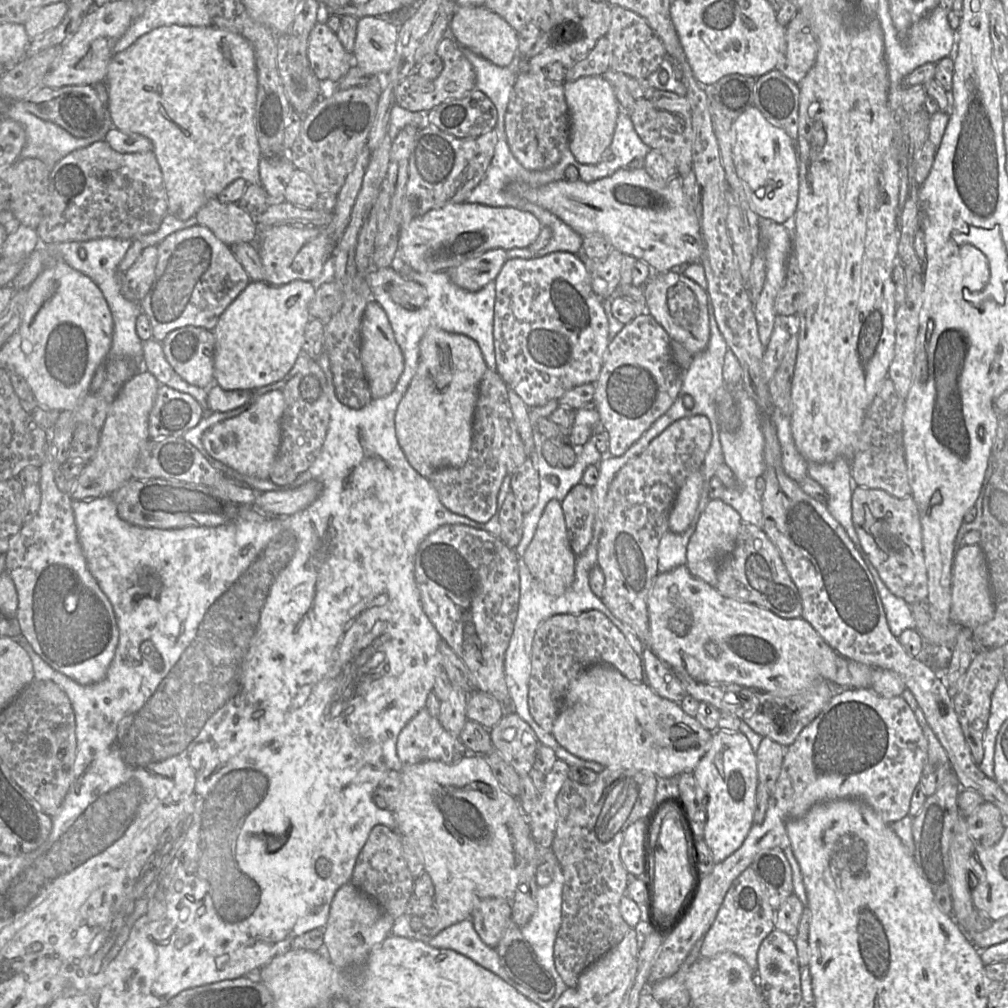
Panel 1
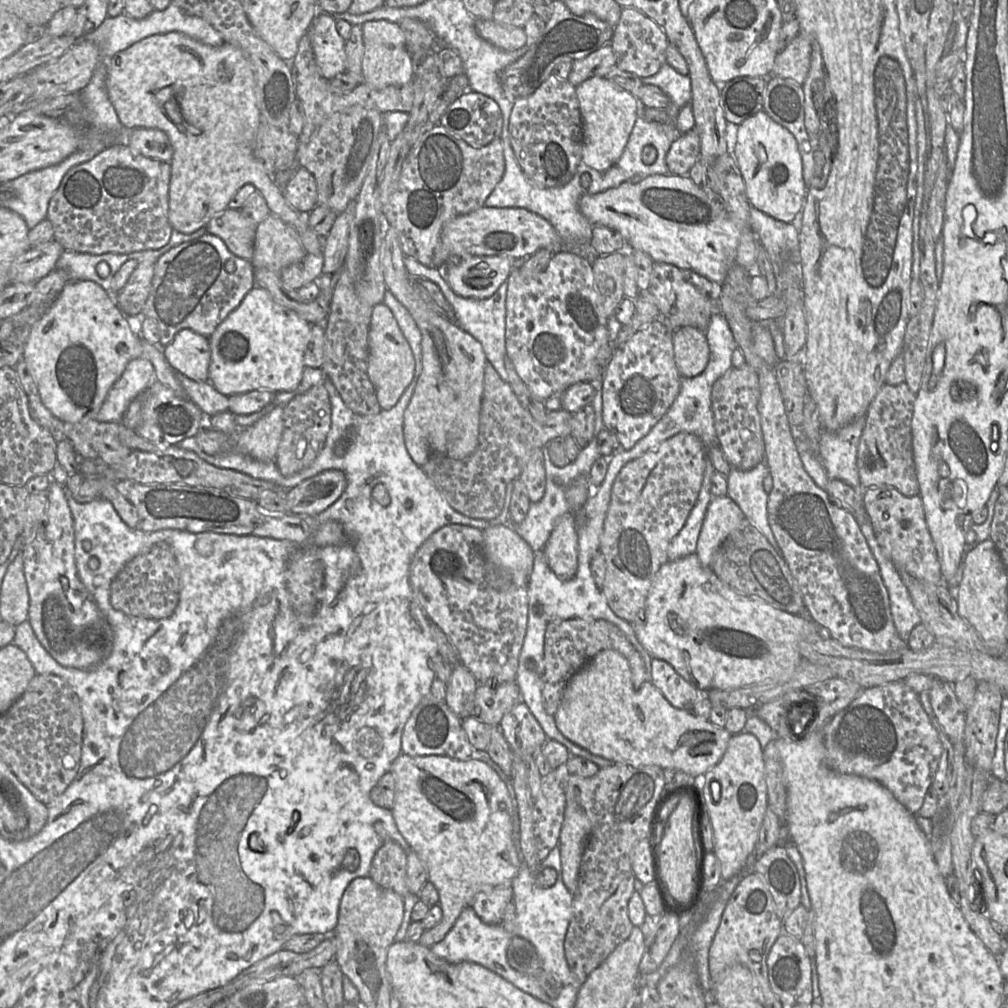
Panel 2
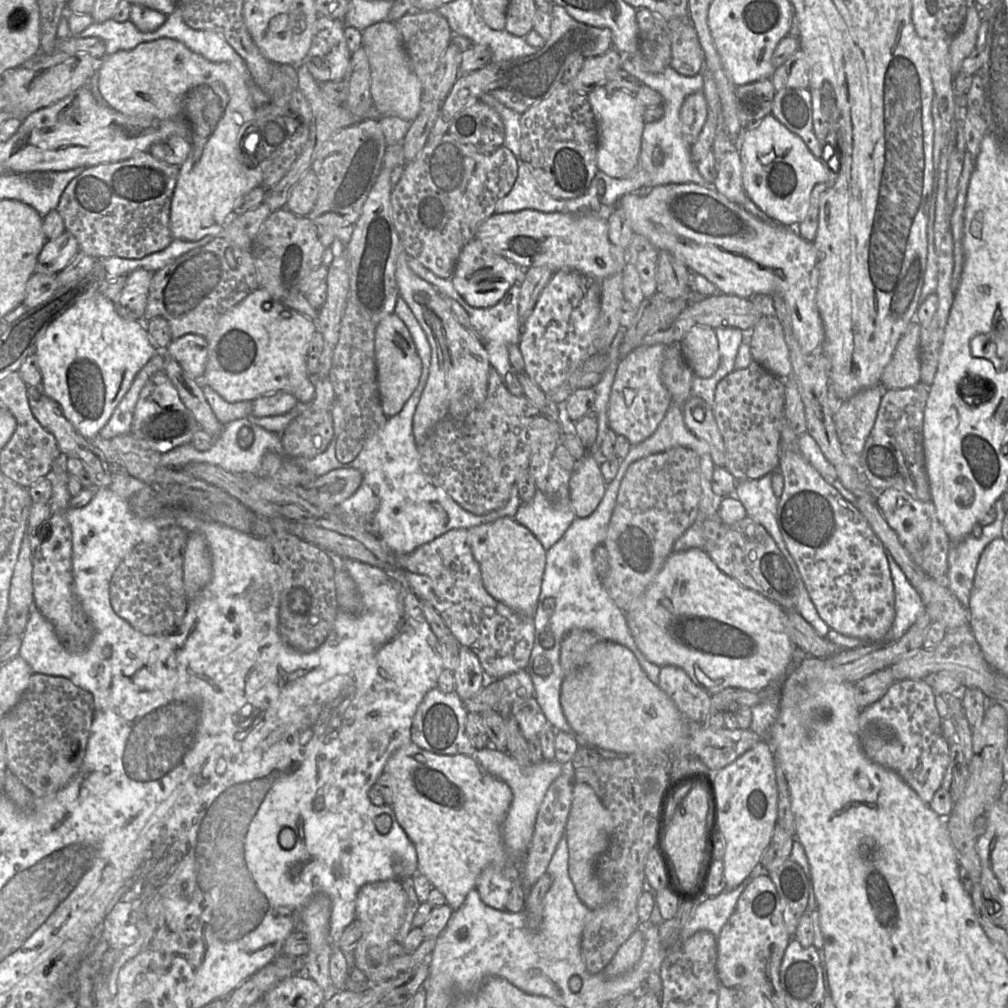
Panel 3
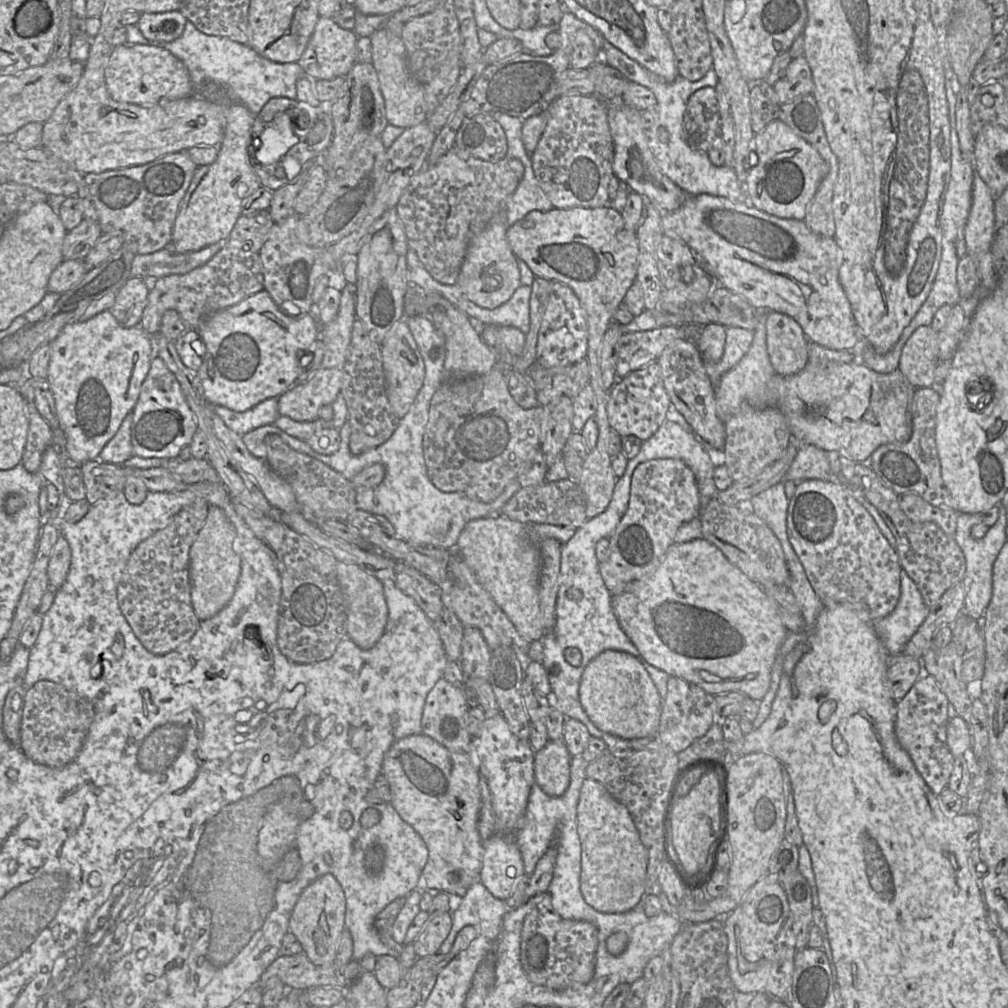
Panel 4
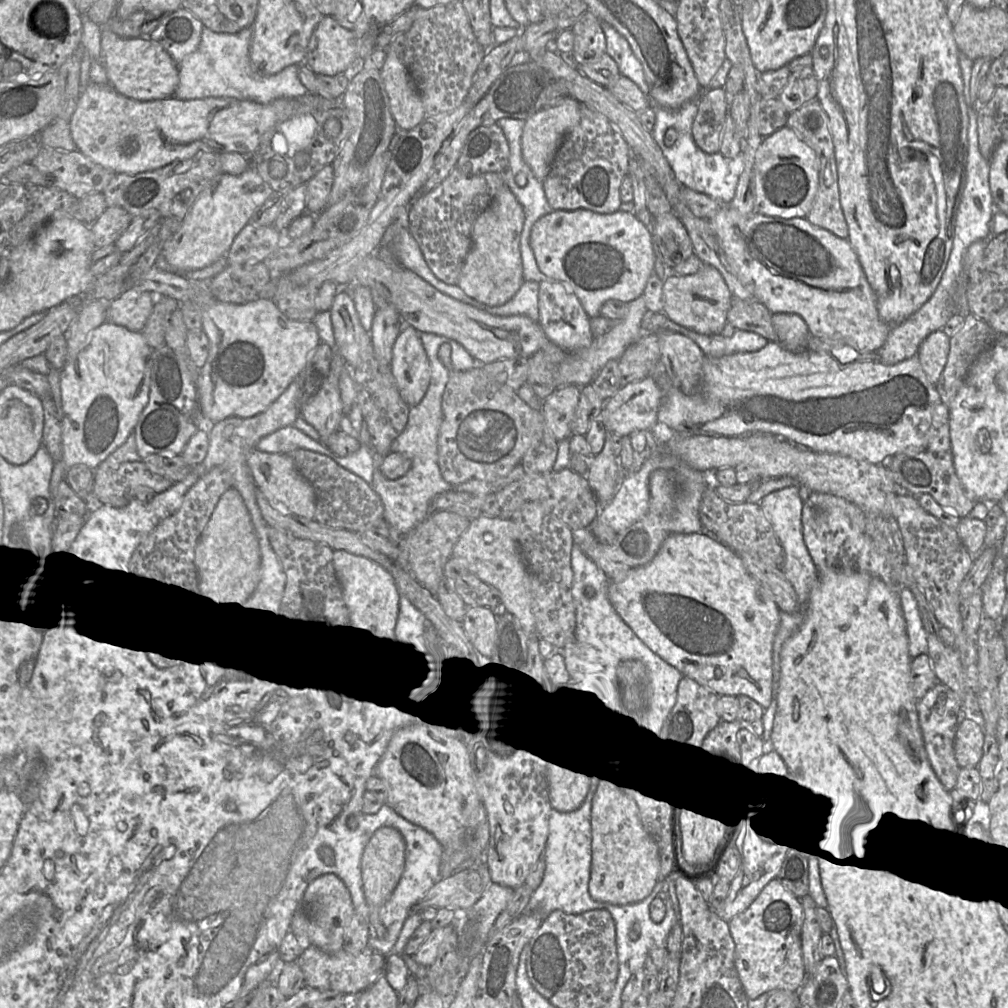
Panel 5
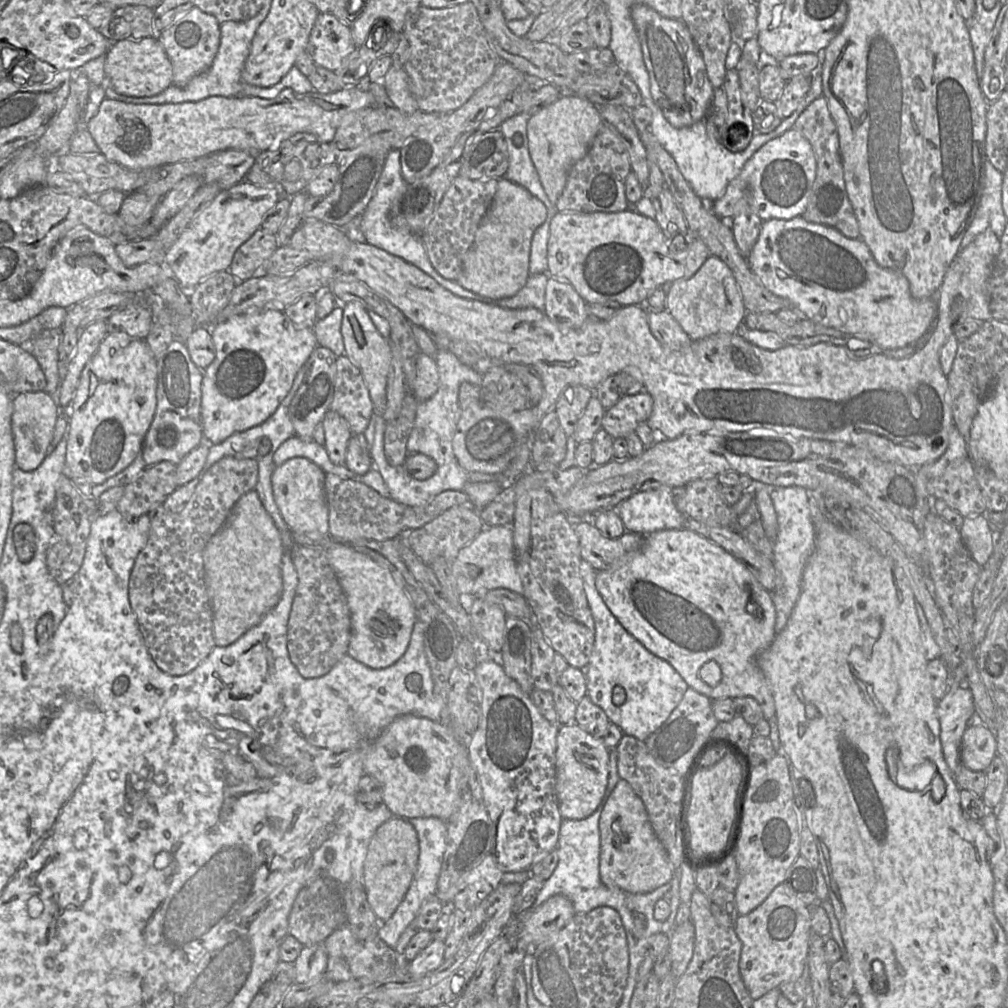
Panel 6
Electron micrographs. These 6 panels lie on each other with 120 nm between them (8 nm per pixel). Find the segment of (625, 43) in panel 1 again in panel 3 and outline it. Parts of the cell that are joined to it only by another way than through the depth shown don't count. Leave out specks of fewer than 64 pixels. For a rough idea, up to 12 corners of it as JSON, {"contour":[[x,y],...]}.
{"contour":[[636,9],[638,49],[631,59],[642,71],[670,66],[668,22]]}

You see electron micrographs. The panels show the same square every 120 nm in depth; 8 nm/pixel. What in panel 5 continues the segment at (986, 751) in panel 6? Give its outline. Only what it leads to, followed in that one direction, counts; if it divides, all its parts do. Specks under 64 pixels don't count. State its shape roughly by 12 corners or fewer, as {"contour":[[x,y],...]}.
{"contour":[[965,718],[954,740],[960,768],[977,768],[984,727]]}

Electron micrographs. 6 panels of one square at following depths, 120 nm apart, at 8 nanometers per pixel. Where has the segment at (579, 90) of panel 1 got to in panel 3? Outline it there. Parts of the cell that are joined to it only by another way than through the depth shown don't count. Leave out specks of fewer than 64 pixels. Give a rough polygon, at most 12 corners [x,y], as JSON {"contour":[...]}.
{"contour":[[587,94],[596,162],[612,178],[635,174],[645,107],[635,94]]}

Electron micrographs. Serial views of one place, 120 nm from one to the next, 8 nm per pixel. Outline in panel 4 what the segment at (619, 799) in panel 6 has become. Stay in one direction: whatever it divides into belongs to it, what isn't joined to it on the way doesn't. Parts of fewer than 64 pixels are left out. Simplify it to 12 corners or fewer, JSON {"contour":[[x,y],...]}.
{"contour":[[586,778],[577,806],[580,889],[632,910],[648,854],[628,809]]}

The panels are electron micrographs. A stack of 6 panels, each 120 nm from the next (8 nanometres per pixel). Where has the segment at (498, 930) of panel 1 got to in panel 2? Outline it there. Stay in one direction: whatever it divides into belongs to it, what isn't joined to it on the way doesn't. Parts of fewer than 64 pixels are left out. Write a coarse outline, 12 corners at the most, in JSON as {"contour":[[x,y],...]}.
{"contour":[[512,883],[484,888],[470,904],[482,922],[500,924]]}

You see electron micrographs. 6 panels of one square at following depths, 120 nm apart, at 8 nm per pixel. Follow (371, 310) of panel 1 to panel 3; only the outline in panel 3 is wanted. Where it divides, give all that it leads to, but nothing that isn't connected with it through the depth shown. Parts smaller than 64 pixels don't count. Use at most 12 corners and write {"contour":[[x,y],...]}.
{"contour":[[395,314],[375,328],[375,361],[386,417],[419,384],[422,362]]}

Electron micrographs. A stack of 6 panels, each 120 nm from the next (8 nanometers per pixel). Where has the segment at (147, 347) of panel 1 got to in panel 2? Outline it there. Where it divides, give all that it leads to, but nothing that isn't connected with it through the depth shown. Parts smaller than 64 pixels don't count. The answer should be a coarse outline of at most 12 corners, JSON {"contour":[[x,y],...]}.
{"contour":[[176,373],[186,397],[206,417],[228,411],[229,397],[209,381]]}

